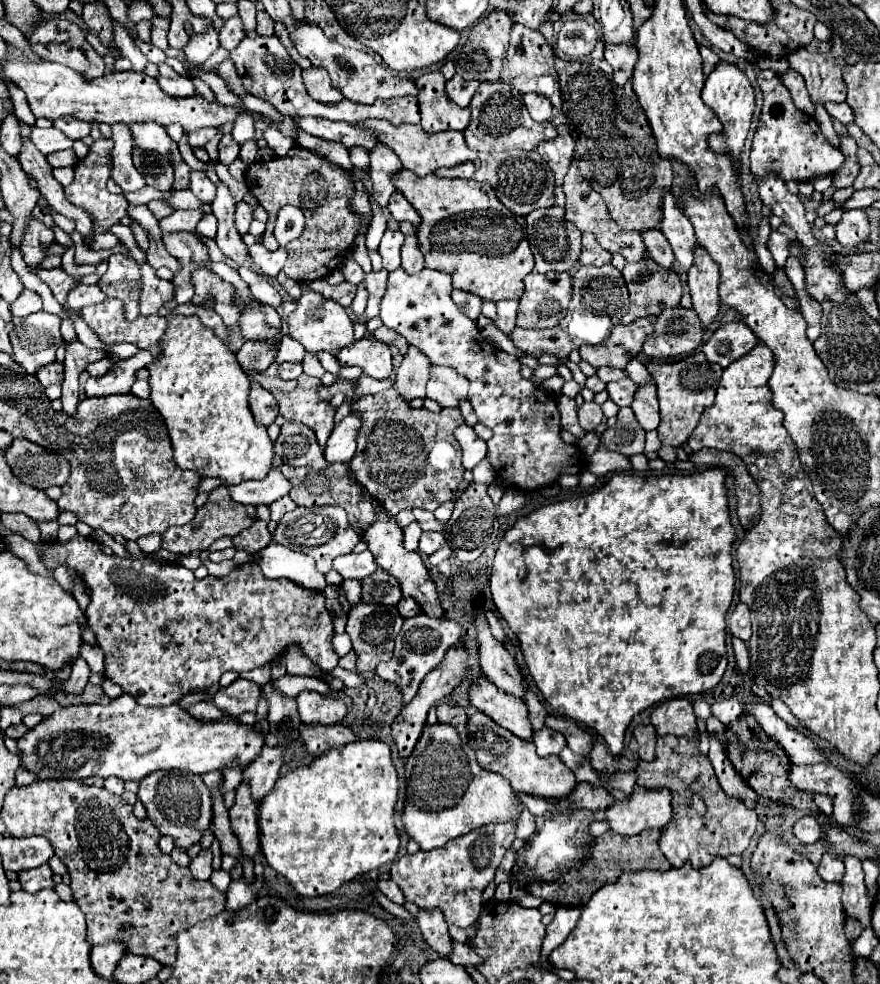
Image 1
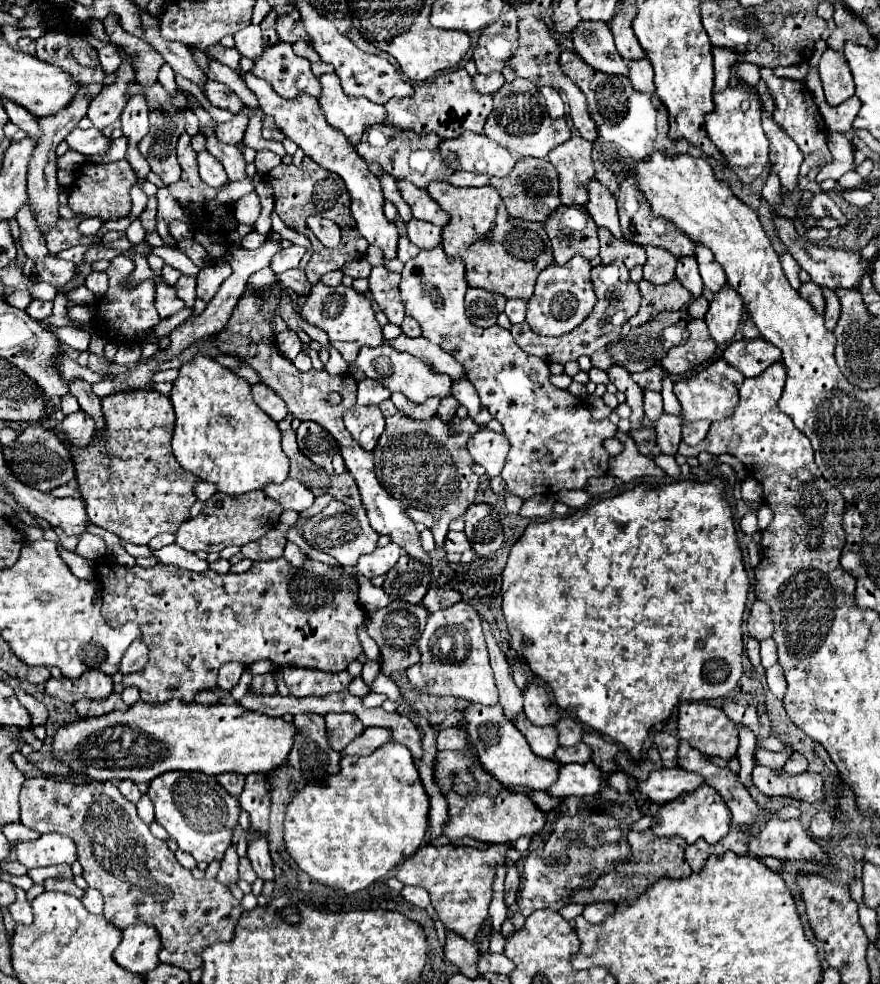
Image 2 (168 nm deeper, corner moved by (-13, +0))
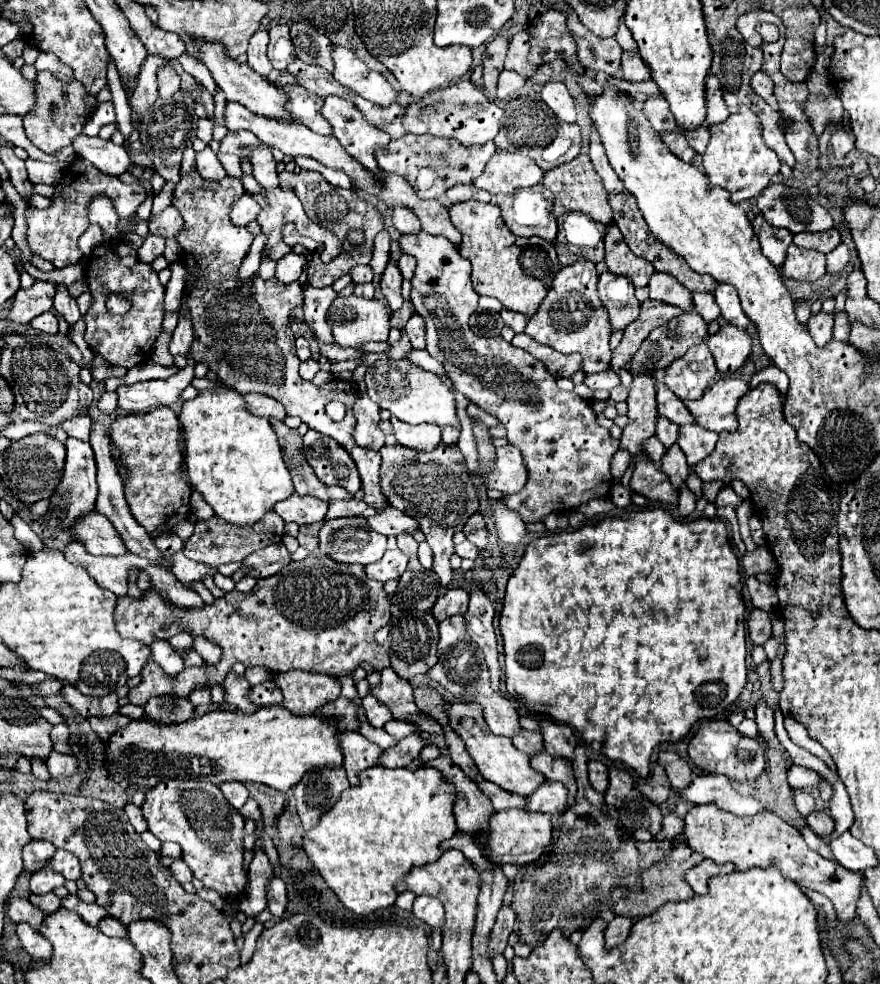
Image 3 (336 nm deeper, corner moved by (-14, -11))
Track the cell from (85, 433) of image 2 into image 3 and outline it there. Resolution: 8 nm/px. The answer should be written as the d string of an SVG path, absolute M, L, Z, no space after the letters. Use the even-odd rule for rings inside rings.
M67 438L65 448L67 448L67 458L65 458L63 480L61 480L59 488L55 490L55 494L49 498L51 508L43 516L45 522L55 526L55 528L69 528L81 514L93 512L95 510L95 498L97 498L97 482L95 482L97 468L95 468L95 458L93 458L91 444L83 442L83 440Z

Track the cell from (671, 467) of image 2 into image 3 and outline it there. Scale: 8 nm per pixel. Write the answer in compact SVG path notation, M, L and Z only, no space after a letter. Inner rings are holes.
M683 486L683 488L679 490L679 514L681 514L681 516L693 514L693 510L695 510L695 500L697 500L697 496L695 496L687 486Z

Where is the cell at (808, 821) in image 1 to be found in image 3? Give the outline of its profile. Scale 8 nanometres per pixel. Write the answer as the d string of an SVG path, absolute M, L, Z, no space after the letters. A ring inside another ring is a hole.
M811 812L807 816L807 826L819 836L819 838L829 838L833 832L833 818L825 812Z

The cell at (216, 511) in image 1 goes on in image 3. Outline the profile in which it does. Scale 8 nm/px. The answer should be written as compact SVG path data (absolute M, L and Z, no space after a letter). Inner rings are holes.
M271 510L267 512L267 516L263 516L263 520L259 520L259 524L251 524L251 528L239 528L235 524L227 524L225 520L219 520L219 516L207 518L207 520L199 520L195 524L195 532L193 536L185 542L183 554L195 562L203 562L211 568L219 568L221 564L227 562L241 562L245 556L249 556L255 550L261 550L269 544L281 542L283 536L283 526L285 522Z

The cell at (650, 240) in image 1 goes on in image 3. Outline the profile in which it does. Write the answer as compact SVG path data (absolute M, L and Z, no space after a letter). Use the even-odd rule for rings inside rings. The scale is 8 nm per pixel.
M693 292L693 306L695 310L703 316L705 322L711 322L711 320L717 320L719 318L719 306L715 304L715 298L711 292Z

